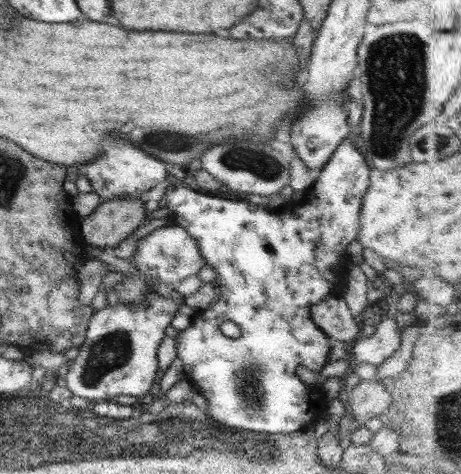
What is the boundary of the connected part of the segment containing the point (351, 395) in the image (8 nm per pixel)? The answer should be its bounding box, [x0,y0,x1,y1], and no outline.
[346,381,391,425]

